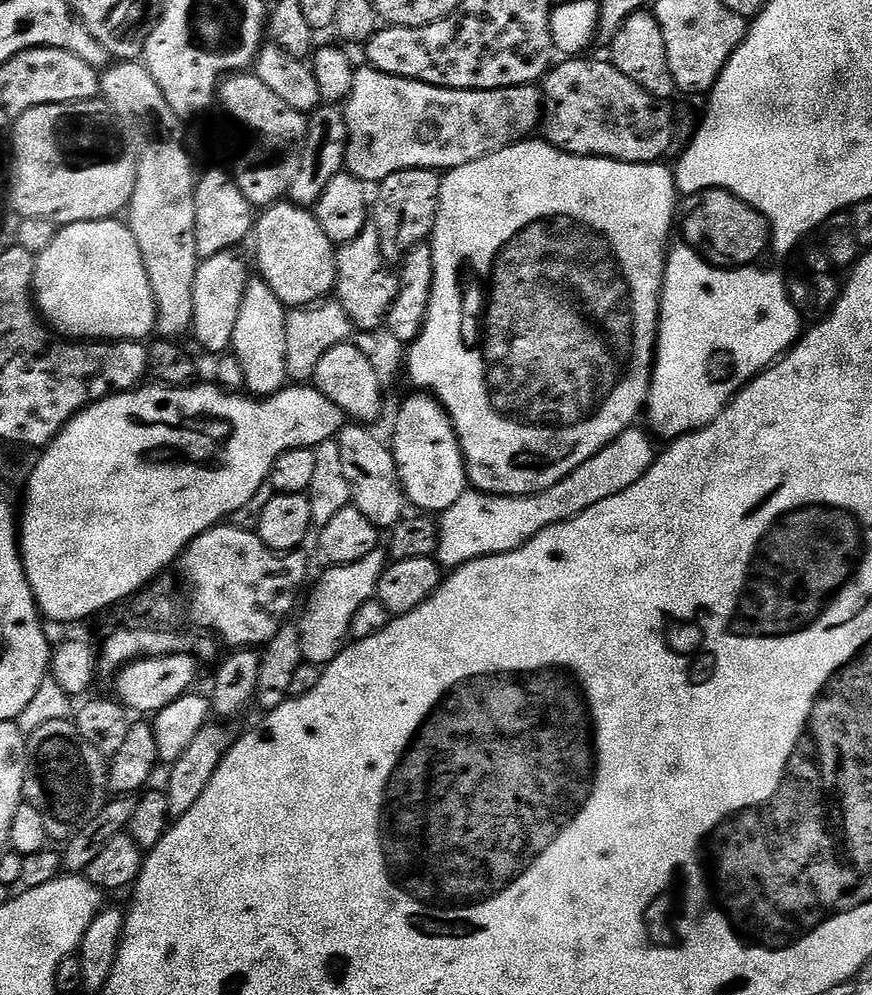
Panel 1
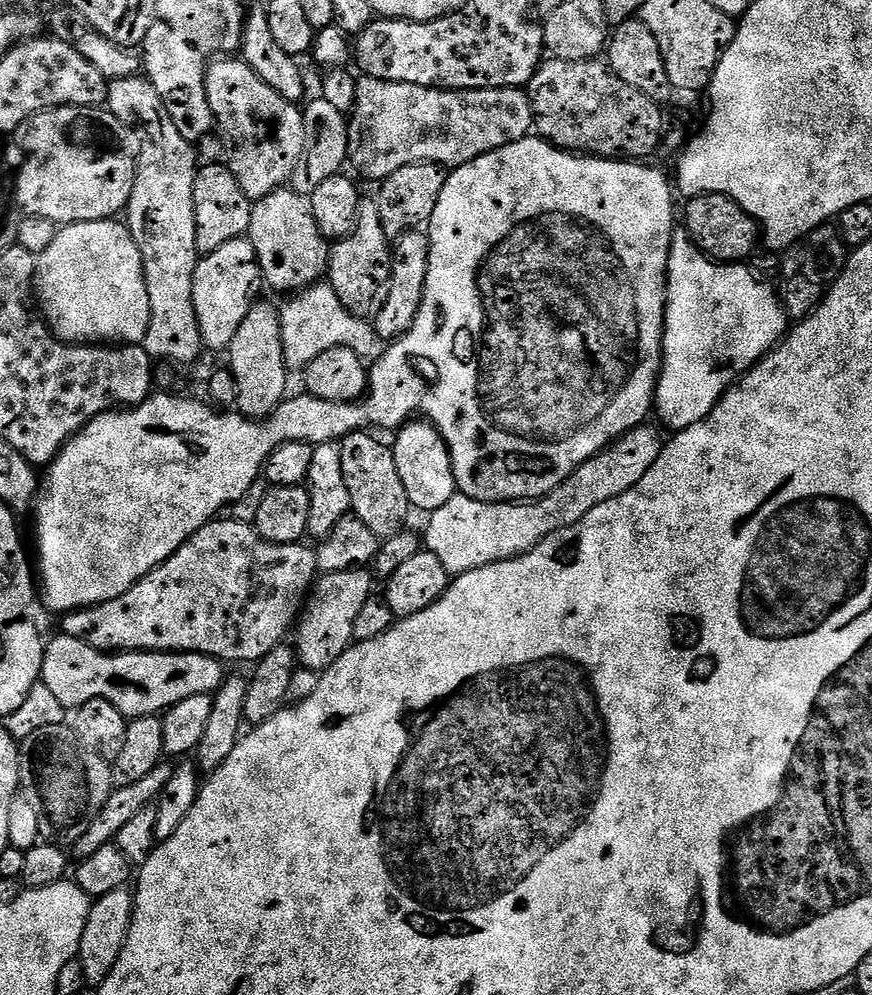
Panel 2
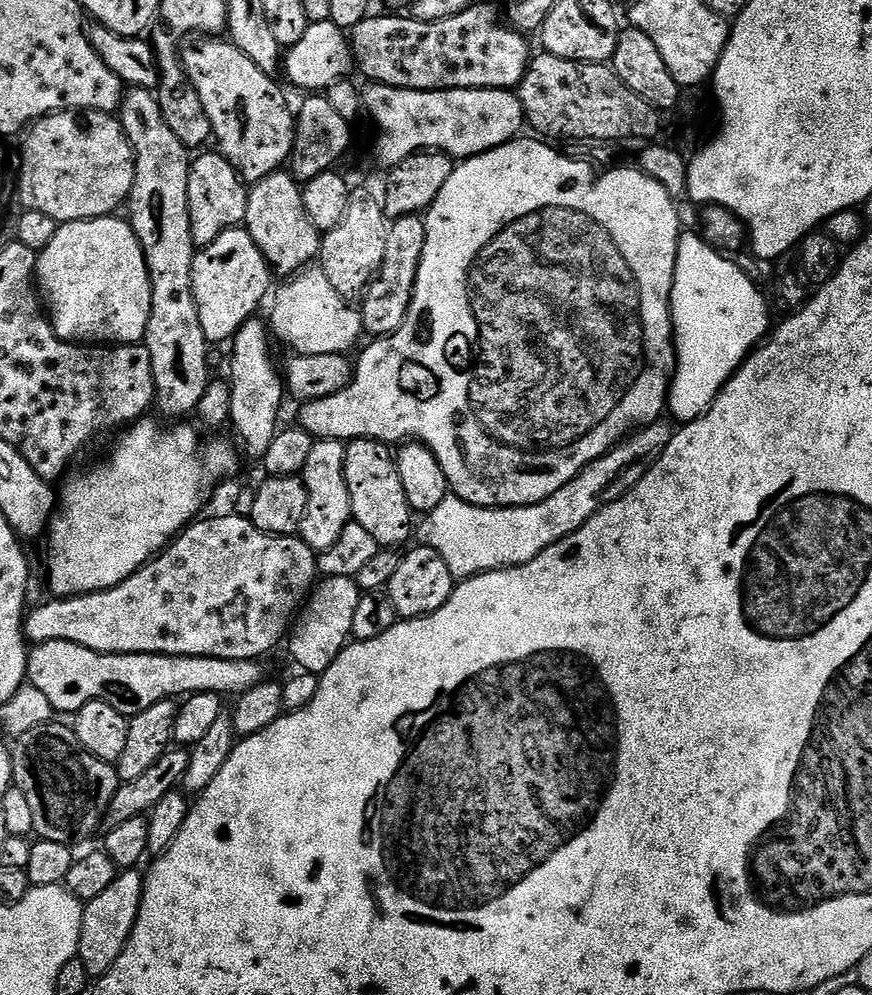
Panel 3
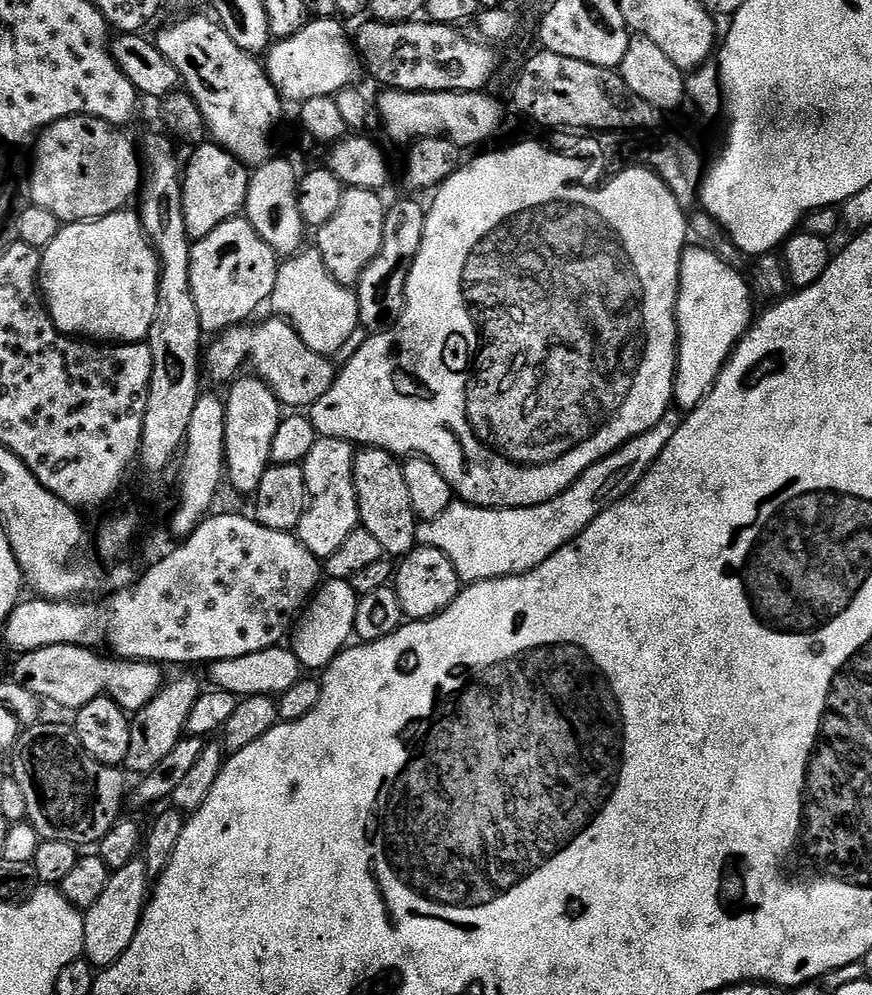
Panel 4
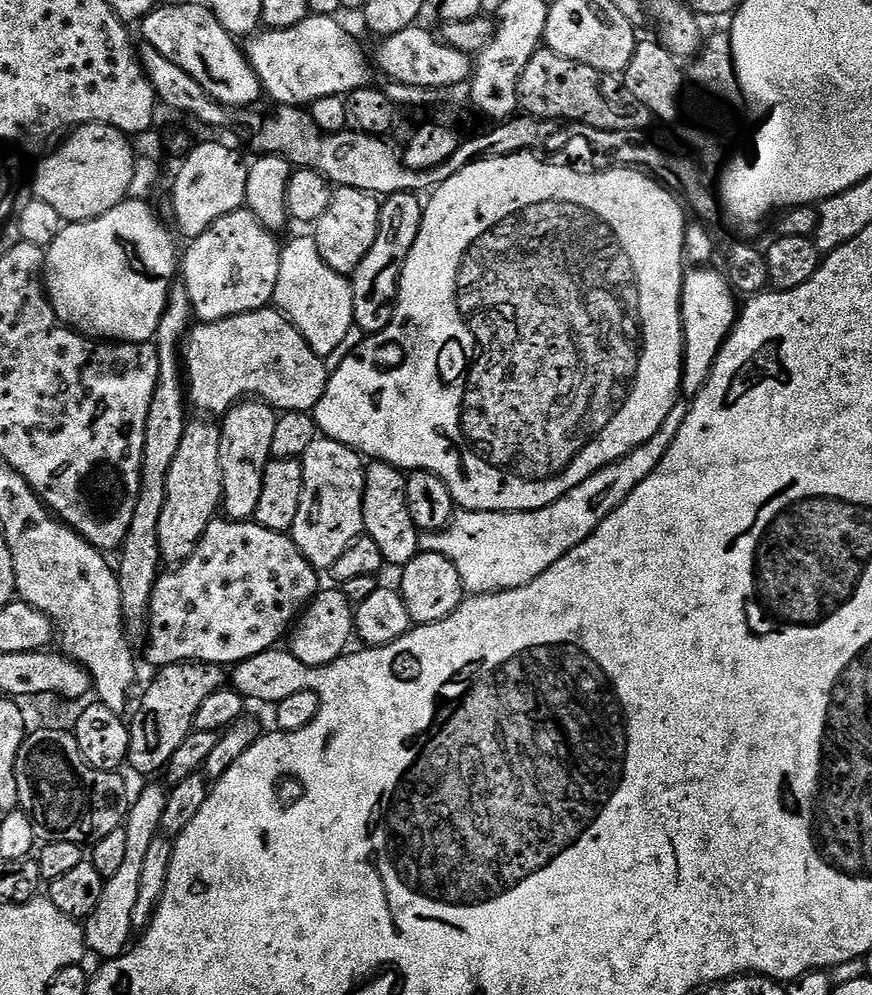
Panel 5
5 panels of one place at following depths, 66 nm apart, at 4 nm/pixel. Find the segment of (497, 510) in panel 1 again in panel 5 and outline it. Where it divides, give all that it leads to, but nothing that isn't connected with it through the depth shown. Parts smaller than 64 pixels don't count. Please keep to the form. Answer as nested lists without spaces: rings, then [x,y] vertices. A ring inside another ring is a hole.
[[[677,402],[650,442],[626,454],[626,458],[598,470],[586,478],[586,482],[558,498],[558,502],[550,502],[550,506],[542,506],[542,510],[529,512],[457,511],[448,527],[440,532],[421,535],[420,551],[437,552],[450,558],[450,562],[454,562],[454,570],[458,570],[458,578],[462,578],[465,593],[473,596],[505,592],[534,582],[534,578],[538,578],[538,574],[546,574],[558,558],[586,542],[586,538],[598,530],[600,523],[632,493],[634,486],[638,486],[638,482],[649,476],[662,458],[666,458],[666,450],[670,450],[670,442],[678,438],[678,430],[682,430],[687,413],[688,404]]]

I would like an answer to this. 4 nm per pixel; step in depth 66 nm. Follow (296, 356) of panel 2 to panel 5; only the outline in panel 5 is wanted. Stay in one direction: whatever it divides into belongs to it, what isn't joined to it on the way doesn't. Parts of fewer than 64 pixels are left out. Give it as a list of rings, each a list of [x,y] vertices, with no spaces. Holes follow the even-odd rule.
[[[315,235],[296,236],[280,249],[278,286],[274,286],[272,304],[276,311],[306,338],[306,342],[321,358],[329,358],[344,344],[348,331],[353,331],[354,298],[352,281],[322,262]]]

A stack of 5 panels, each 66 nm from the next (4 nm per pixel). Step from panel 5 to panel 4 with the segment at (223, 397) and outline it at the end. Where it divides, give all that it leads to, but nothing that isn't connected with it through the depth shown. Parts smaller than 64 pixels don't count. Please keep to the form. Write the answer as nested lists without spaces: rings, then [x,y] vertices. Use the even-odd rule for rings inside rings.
[[[271,318],[272,320],[264,320],[261,324],[257,322],[245,322],[235,328],[229,328],[226,332],[221,332],[215,337],[216,340],[212,345],[206,348],[206,372],[213,376],[218,383],[227,385],[241,375],[240,367],[243,364],[249,364],[251,371],[255,373],[259,379],[266,381],[270,386],[270,390],[278,399],[281,405],[290,407],[292,410],[308,410],[314,402],[318,402],[318,398],[322,398],[322,394],[326,394],[326,390],[330,390],[330,386],[336,380],[338,371],[337,365],[332,365],[333,361],[327,356],[319,356],[314,350],[310,350],[310,346],[306,346],[306,342],[302,342],[302,338],[298,338],[298,334],[288,324],[288,321],[279,318]]]

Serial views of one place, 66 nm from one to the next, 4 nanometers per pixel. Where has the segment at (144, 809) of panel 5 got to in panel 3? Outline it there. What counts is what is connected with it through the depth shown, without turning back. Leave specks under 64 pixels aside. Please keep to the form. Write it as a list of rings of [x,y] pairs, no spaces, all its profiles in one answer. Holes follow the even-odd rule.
[[[136,870],[121,871],[110,882],[110,887],[98,898],[84,904],[84,917],[82,918],[82,934],[80,935],[80,950],[78,958],[82,966],[86,966],[86,974],[90,978],[104,976],[114,962],[126,950],[126,942],[136,925],[138,910],[142,906],[144,893],[144,876]]]

